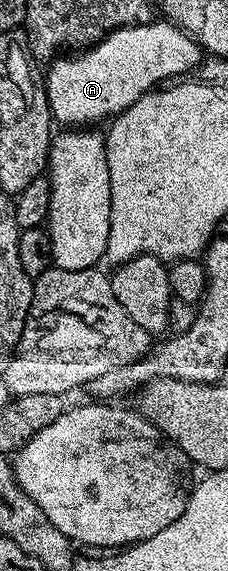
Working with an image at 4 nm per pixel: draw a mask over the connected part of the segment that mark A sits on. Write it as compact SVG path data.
M166 19L161 20L113 29L97 45L89 46L77 55L62 55L51 60L46 81L44 77L51 118L57 124L59 121L62 127L82 127L102 120L105 122L132 107L136 99L151 89L171 79L181 78L186 75L181 73L189 69L197 70L204 60L202 46L177 25Z

